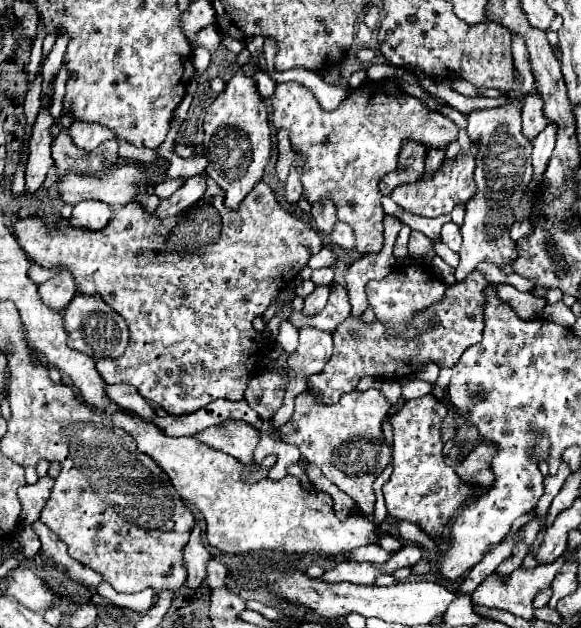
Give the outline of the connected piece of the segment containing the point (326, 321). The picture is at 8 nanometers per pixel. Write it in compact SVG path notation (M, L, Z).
M333 283L331 285L331 295L329 295L329 301L327 305L323 307L321 313L317 313L315 317L303 317L301 311L297 313L291 313L289 315L289 321L301 329L305 325L313 325L317 329L325 329L325 331L331 331L335 329L341 321L345 321L351 313L351 305L349 305L349 297L347 297L347 289L339 283Z

